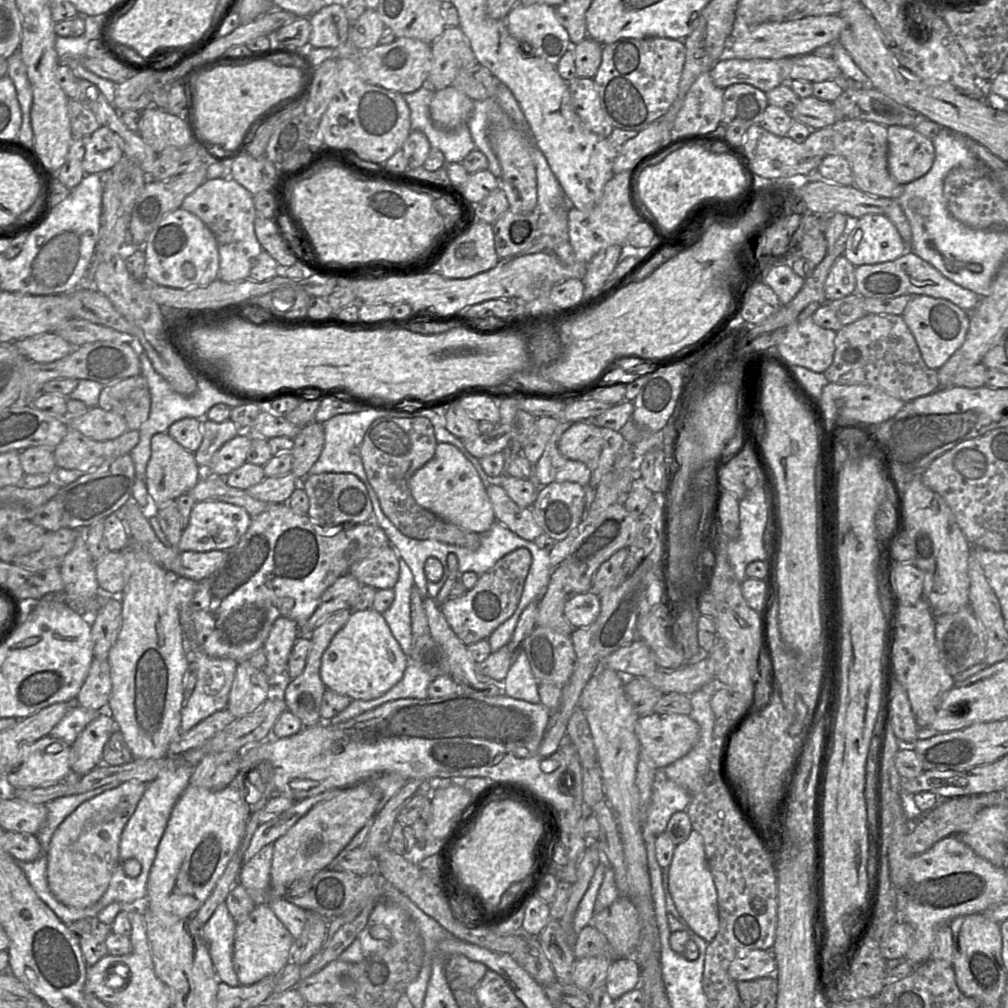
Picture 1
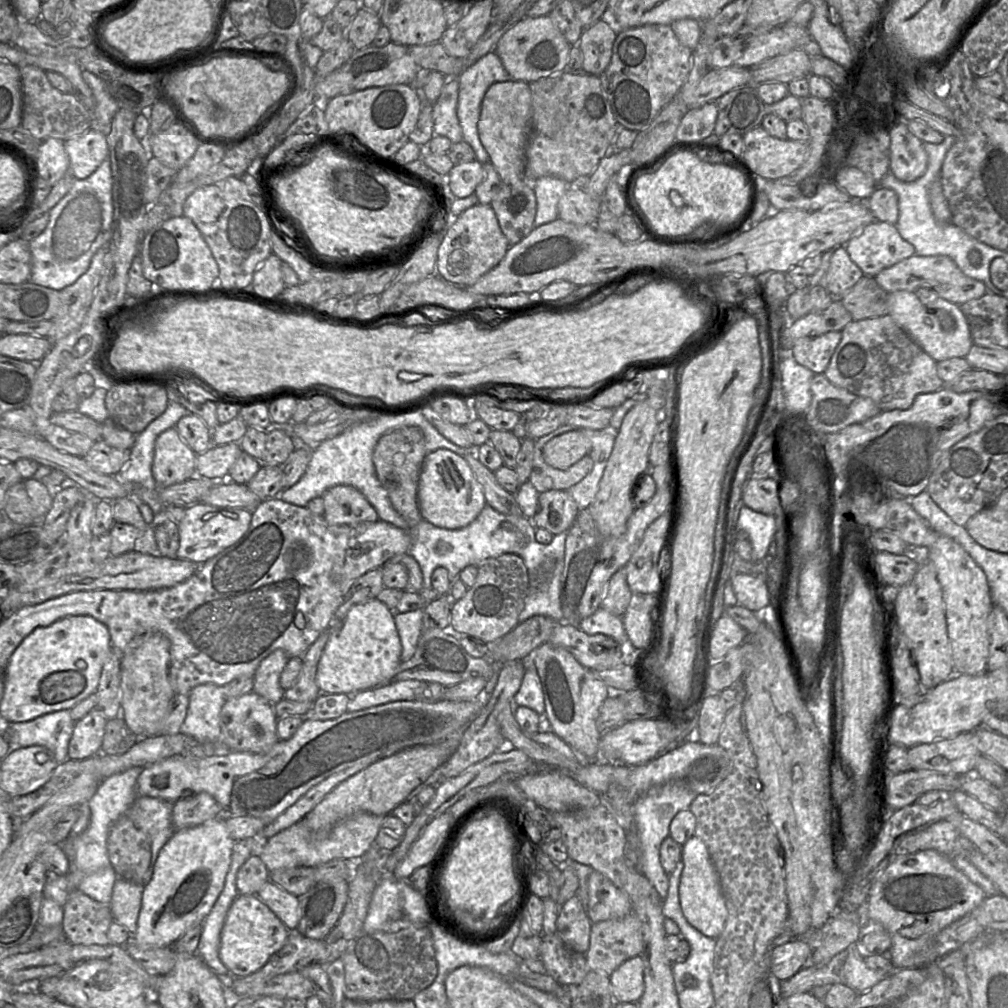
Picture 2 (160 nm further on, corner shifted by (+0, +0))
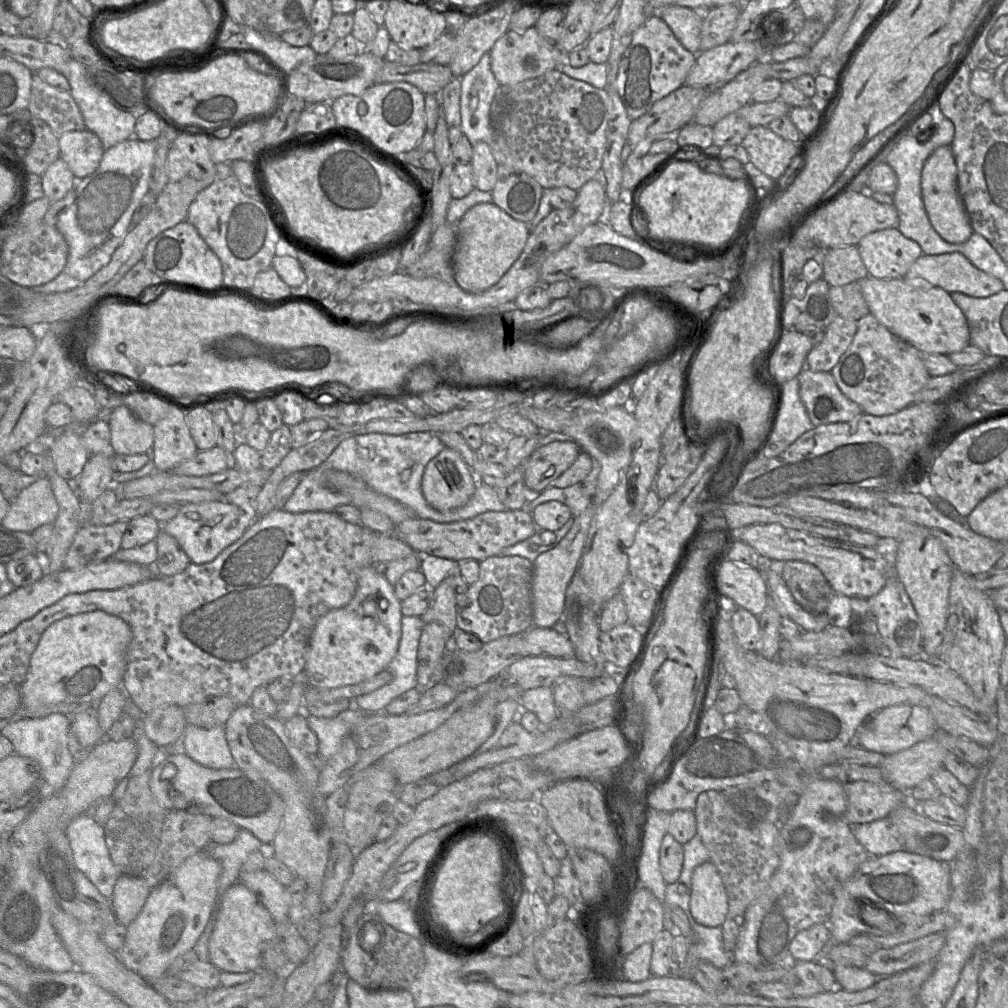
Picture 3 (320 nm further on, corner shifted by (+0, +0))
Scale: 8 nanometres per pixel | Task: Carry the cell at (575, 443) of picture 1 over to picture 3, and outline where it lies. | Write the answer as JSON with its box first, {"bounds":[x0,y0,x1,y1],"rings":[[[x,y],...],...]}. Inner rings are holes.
{"bounds":[523,439,581,493],"rings":[[[573,439],[536,448],[523,463],[525,488],[541,493],[575,462],[580,452],[581,447]]]}

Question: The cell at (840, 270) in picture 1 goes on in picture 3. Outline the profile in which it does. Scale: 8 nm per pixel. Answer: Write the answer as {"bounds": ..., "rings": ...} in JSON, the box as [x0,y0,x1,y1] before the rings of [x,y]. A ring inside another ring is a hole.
{"bounds":[822,245,868,286],"rings":[[[857,245],[829,249],[822,253],[823,279],[832,286],[843,286],[868,276]]]}

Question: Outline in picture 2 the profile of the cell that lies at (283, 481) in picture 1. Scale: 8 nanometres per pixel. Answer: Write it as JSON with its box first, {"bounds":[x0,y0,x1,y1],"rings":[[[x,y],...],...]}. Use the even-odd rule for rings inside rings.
{"bounds":[203,479,262,509],"rings":[[[228,479],[215,482],[203,502],[217,507],[240,507],[253,509],[262,500],[247,484],[237,484]]]}

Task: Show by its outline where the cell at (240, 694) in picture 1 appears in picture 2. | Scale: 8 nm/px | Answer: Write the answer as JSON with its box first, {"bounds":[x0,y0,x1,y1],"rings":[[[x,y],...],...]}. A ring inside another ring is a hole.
{"bounds":[220,692,280,753],"rings":[[[255,692],[226,699],[220,713],[221,744],[230,751],[264,753],[280,739],[277,736],[278,717],[268,700]]]}

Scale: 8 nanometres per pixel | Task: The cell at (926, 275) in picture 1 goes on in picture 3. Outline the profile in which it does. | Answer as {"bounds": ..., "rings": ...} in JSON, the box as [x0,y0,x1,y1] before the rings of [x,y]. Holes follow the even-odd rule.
{"bounds":[904,252,1005,297],"rings":[[[959,252],[937,255],[922,254],[910,266],[904,278],[907,281],[912,281],[915,278],[923,278],[933,286],[940,287],[948,293],[960,292],[972,297],[989,297],[1005,289],[1000,279],[978,269]]]}

